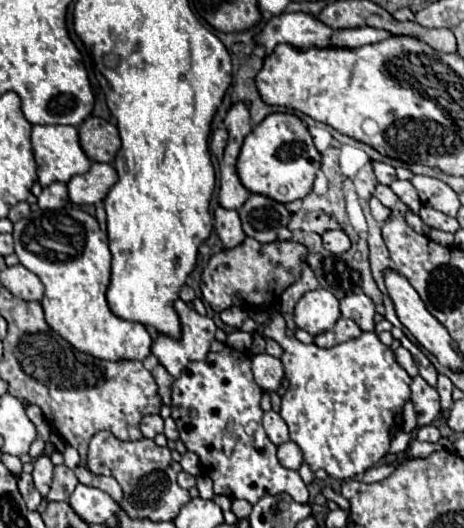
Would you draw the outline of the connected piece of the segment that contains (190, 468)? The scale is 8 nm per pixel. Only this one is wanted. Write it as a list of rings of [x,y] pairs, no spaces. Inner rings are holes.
[[[186,451],[186,453],[182,455],[180,465],[182,465],[182,469],[184,469],[186,473],[190,473],[190,475],[198,475],[198,473],[200,473],[200,459],[198,459],[198,455],[194,455],[192,451]]]

